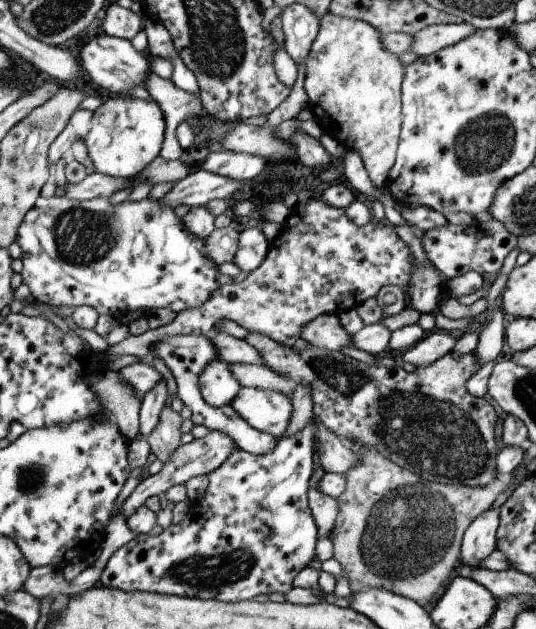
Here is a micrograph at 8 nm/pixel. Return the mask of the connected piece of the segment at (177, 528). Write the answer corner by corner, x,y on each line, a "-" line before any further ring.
314,418
306,423
300,432
291,434
287,437
279,437
275,447
268,451
266,454
253,455
246,451
232,450
228,455
228,458
224,459
224,462
212,472
207,474
208,484
202,494
202,497
189,505
188,512
184,515
184,518
180,523
170,523
168,527
162,529
159,535
151,537
148,534
135,535
127,543
124,543
118,550
115,550
110,558
106,561
104,568
99,576
100,584
103,587
109,589
121,590
124,592
149,592
165,595
176,595
185,597
194,597
202,600
216,599
225,603
235,603
238,601
245,601
258,594
272,594
272,592
280,592
283,595
293,587
293,578
300,574
301,570
310,565
316,565
315,563
315,542
319,537
315,522
311,517
310,509
307,505
307,492
309,484
313,482
316,474
314,473
314,466
312,466
312,448
314,448
315,438
313,435

